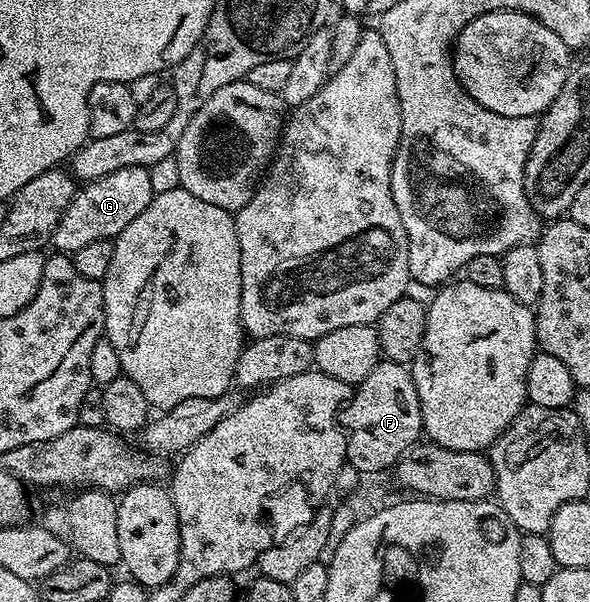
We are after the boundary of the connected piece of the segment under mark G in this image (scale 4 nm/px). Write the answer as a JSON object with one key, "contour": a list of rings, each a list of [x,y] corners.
{"contour":[[[122,166],[122,170],[114,170],[114,174],[87,181],[77,191],[70,206],[66,206],[66,214],[62,214],[52,235],[51,247],[60,254],[75,254],[82,250],[82,246],[90,246],[90,242],[115,241],[116,236],[122,234],[146,206],[150,206],[153,195],[150,174],[142,166]]]}

